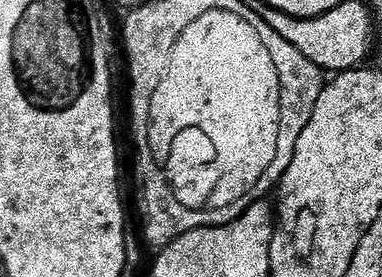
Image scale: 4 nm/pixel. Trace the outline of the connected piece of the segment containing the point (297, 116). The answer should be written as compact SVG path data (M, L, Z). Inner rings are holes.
M260 25L261 41L269 42L273 52L277 54L277 66L279 66L279 110L277 116L281 116L281 125L283 126L283 134L280 135L283 145L279 148L279 159L275 166L268 171L266 178L263 180L263 186L259 187L259 191L264 195L270 195L272 191L278 187L280 178L289 168L291 157L295 151L297 140L301 136L301 132L305 128L305 124L309 124L309 116L311 109L308 106L309 100L314 100L321 96L325 85L324 71L315 66L305 56L301 56L301 52L297 52L297 48L293 48L293 44L289 44L281 36L277 36L268 28L268 26ZM308 98L308 102L306 100Z

